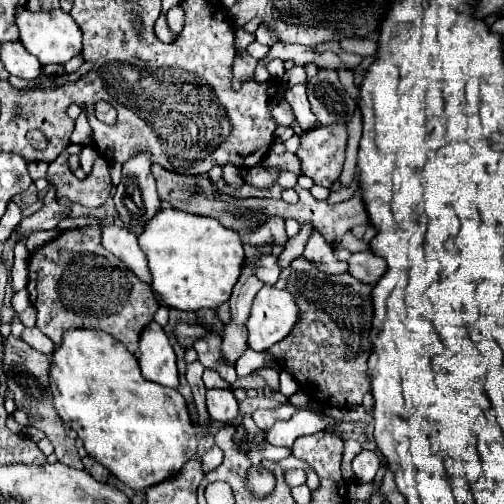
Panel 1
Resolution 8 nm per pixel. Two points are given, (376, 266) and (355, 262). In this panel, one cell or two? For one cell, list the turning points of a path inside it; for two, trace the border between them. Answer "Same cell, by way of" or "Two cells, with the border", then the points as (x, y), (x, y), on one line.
Same cell, by way of (365, 263)

